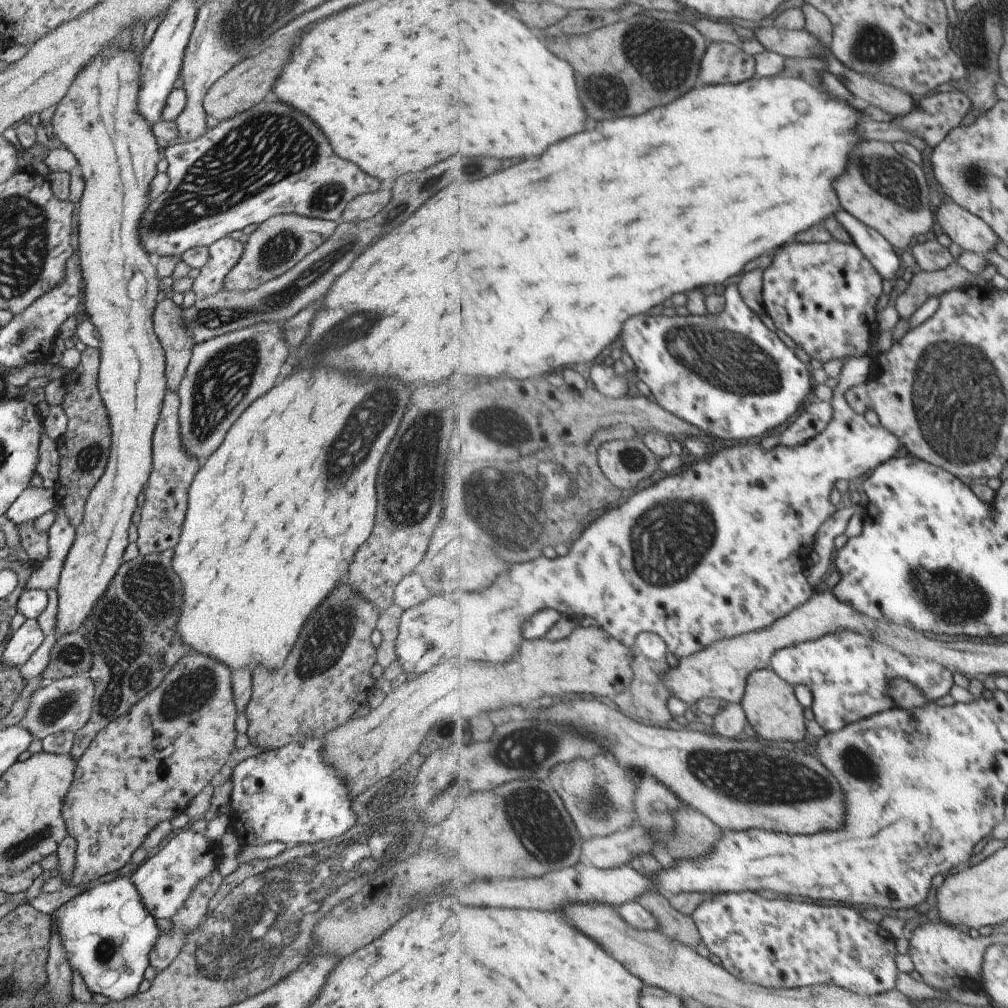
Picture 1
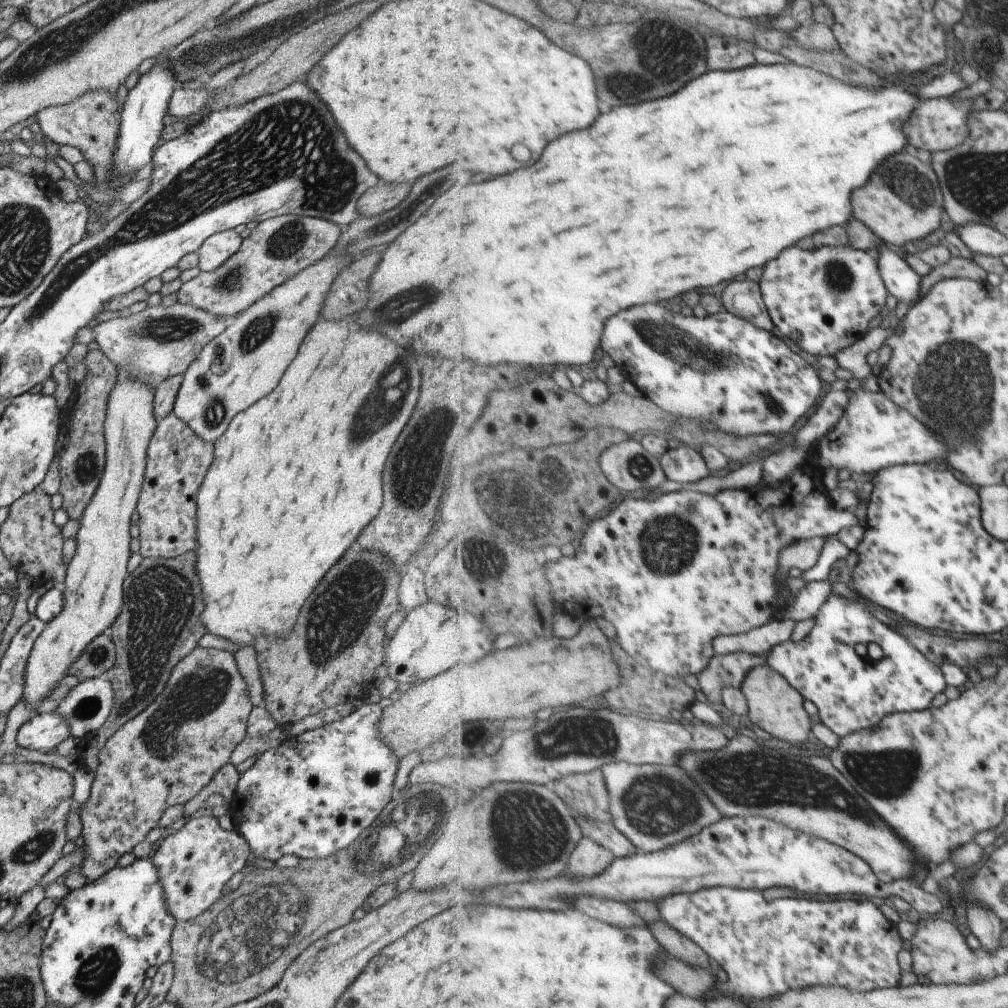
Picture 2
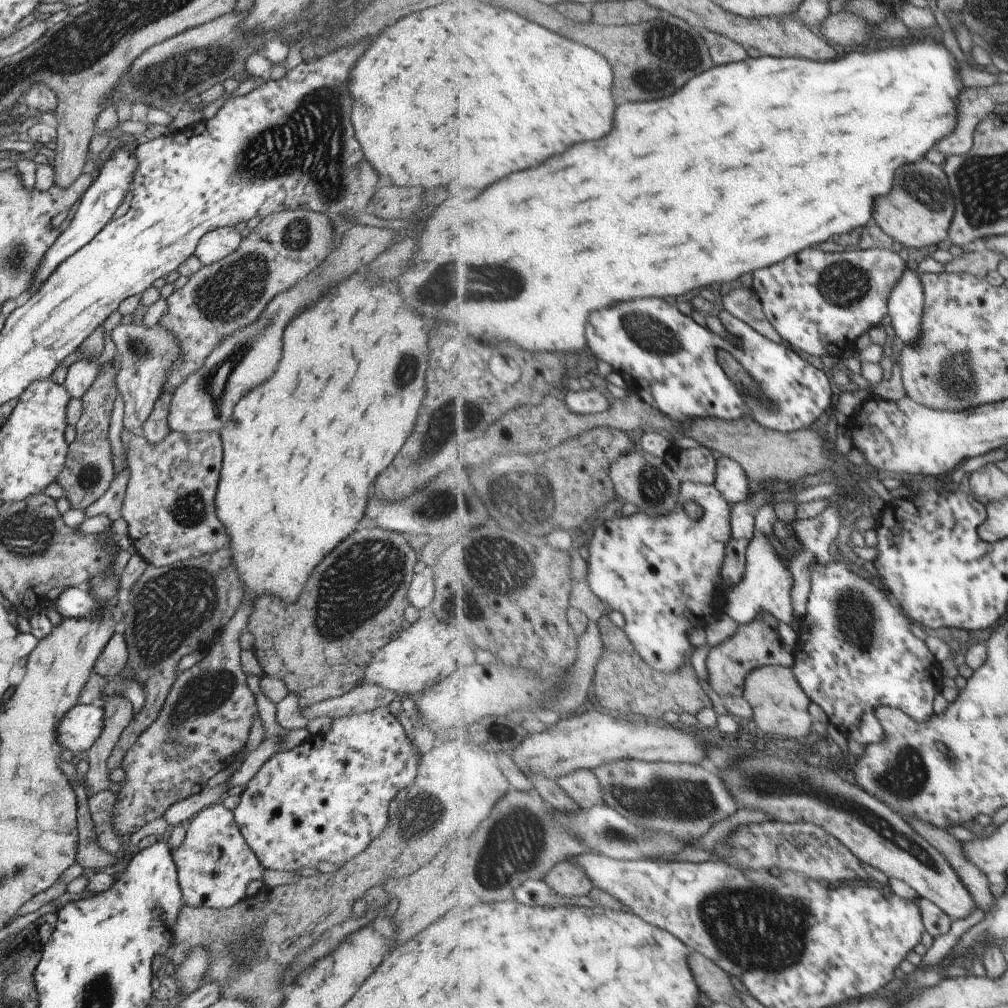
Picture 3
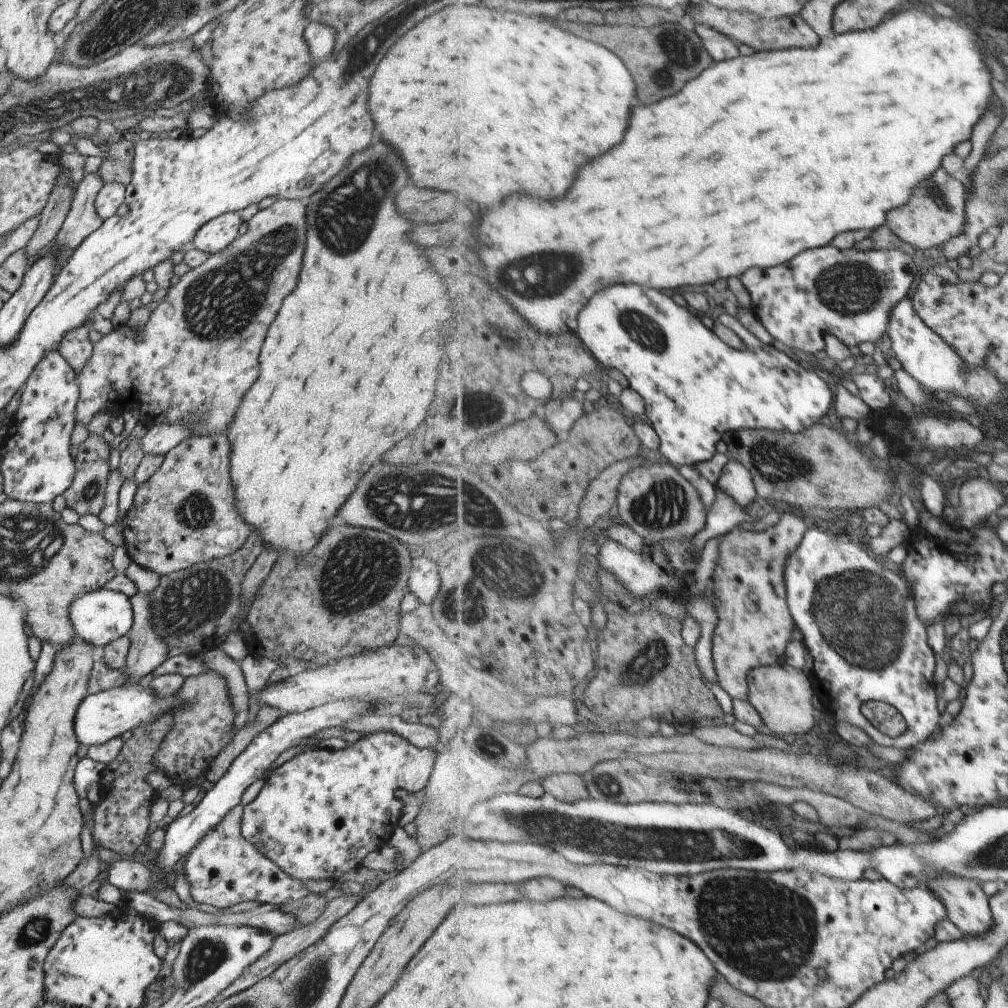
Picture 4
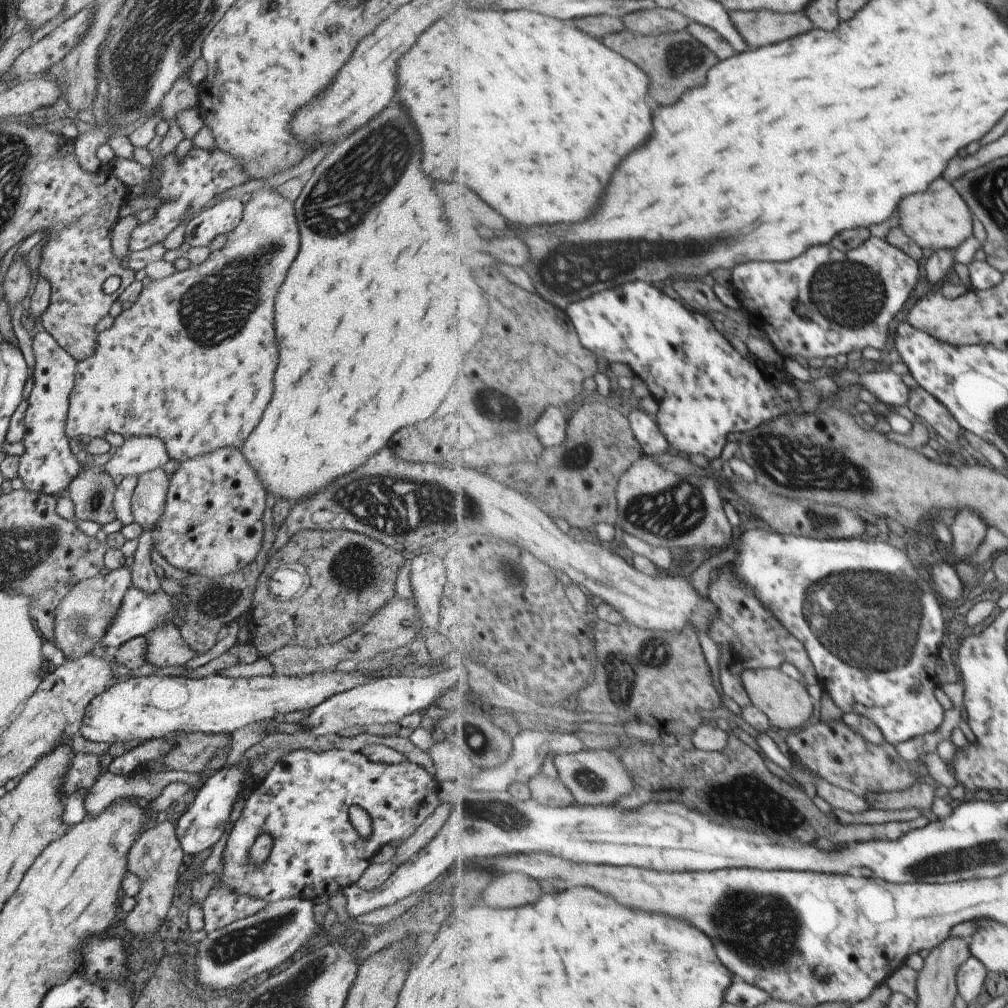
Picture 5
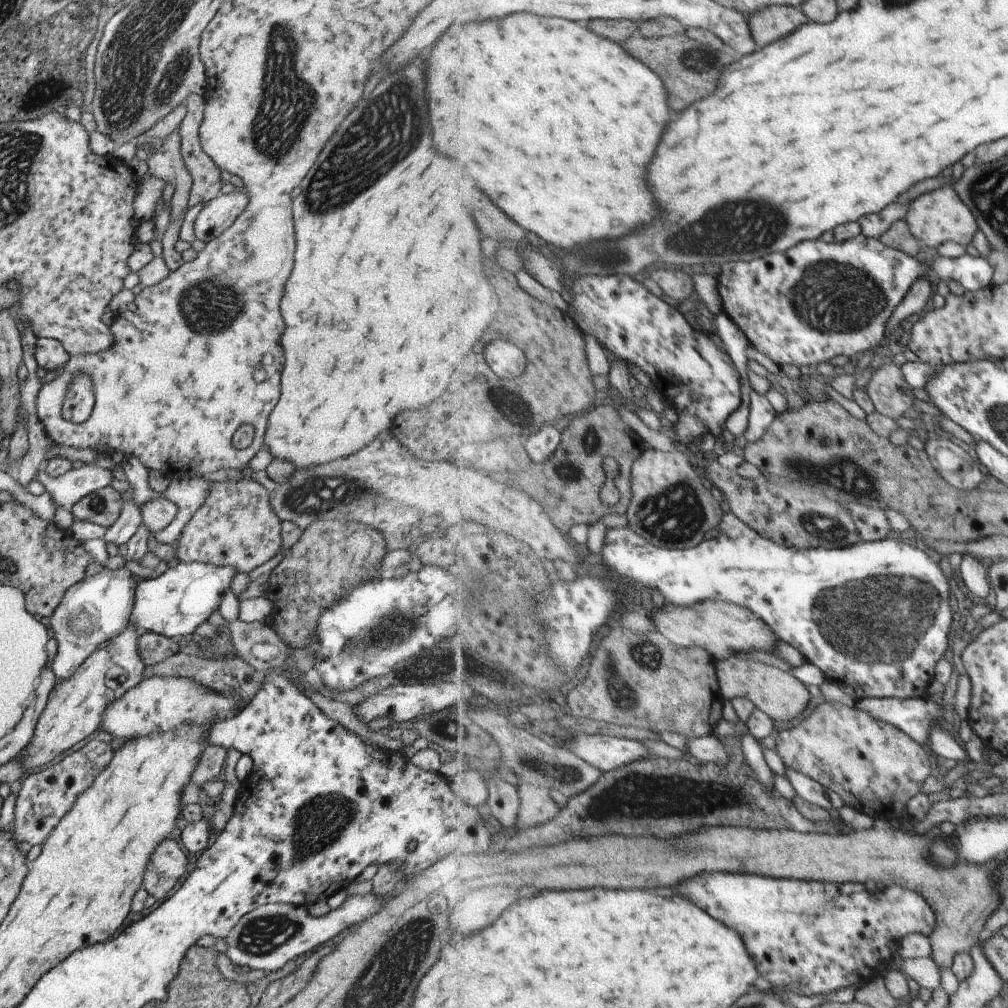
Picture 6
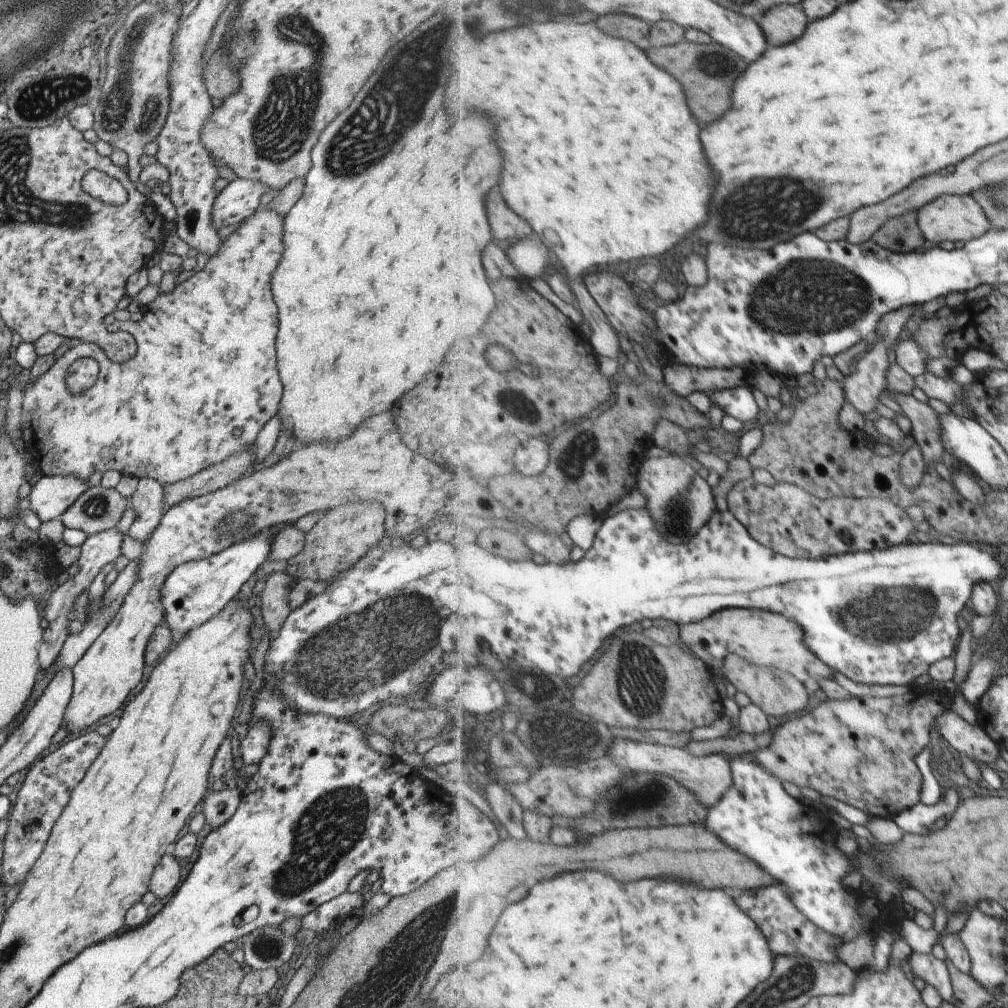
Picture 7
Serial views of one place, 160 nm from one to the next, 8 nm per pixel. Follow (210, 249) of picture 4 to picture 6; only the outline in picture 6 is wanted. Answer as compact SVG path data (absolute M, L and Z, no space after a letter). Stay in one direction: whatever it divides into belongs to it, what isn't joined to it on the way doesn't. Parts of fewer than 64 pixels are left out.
M242 191L228 195L220 193L205 202L194 220L194 234L198 240L208 242L234 224L236 217L246 208L247 196Z

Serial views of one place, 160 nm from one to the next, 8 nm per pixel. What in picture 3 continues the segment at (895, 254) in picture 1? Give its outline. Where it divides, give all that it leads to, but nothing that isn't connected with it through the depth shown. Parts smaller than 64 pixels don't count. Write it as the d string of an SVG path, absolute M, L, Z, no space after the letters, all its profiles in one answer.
M908 267L892 291L889 307L893 325L906 344L923 337L926 298L923 274Z

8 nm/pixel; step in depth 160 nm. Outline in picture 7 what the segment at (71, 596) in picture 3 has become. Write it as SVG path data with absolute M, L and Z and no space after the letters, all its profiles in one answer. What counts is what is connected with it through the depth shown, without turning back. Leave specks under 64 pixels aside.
M288 525L269 527L247 541L236 543L205 559L179 564L164 579L160 589L160 600L164 611L164 622L174 632L190 632L207 620L214 618L240 592L244 582L267 560L271 549L271 538Z

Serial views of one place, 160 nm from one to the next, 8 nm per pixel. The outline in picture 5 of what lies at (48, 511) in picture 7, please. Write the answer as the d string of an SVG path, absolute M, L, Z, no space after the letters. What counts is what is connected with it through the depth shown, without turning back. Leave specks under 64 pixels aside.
M134 434L124 438L124 443L117 448L115 454L110 458L109 462L101 466L112 478L120 474L120 476L130 476L144 474L151 470L161 470L164 464L170 460L164 441L154 436L136 435Z

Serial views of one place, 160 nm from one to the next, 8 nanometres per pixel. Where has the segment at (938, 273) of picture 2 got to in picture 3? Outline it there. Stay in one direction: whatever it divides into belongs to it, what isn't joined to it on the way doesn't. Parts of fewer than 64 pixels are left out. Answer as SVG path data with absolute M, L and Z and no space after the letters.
M979 247L979 250L972 254L964 254L962 257L956 257L954 261L945 265L946 272L959 272L965 270L972 274L985 278L992 270L999 270L999 264L1004 258L1000 253L994 253L985 247Z

